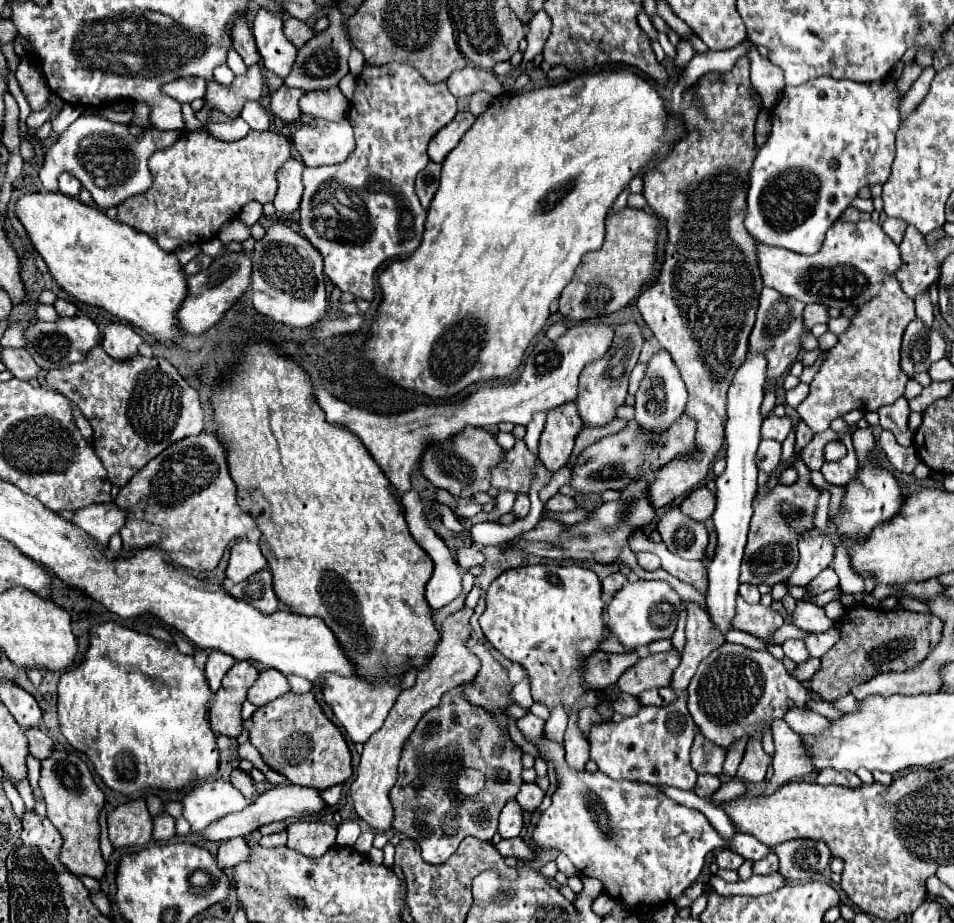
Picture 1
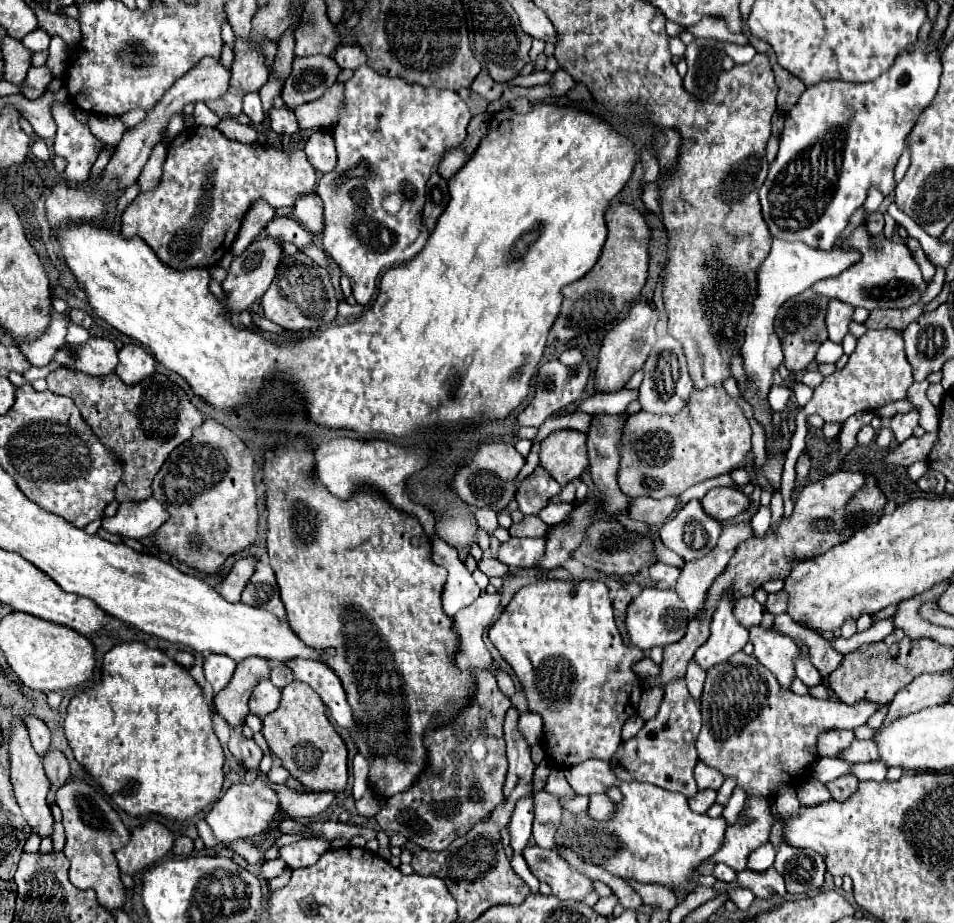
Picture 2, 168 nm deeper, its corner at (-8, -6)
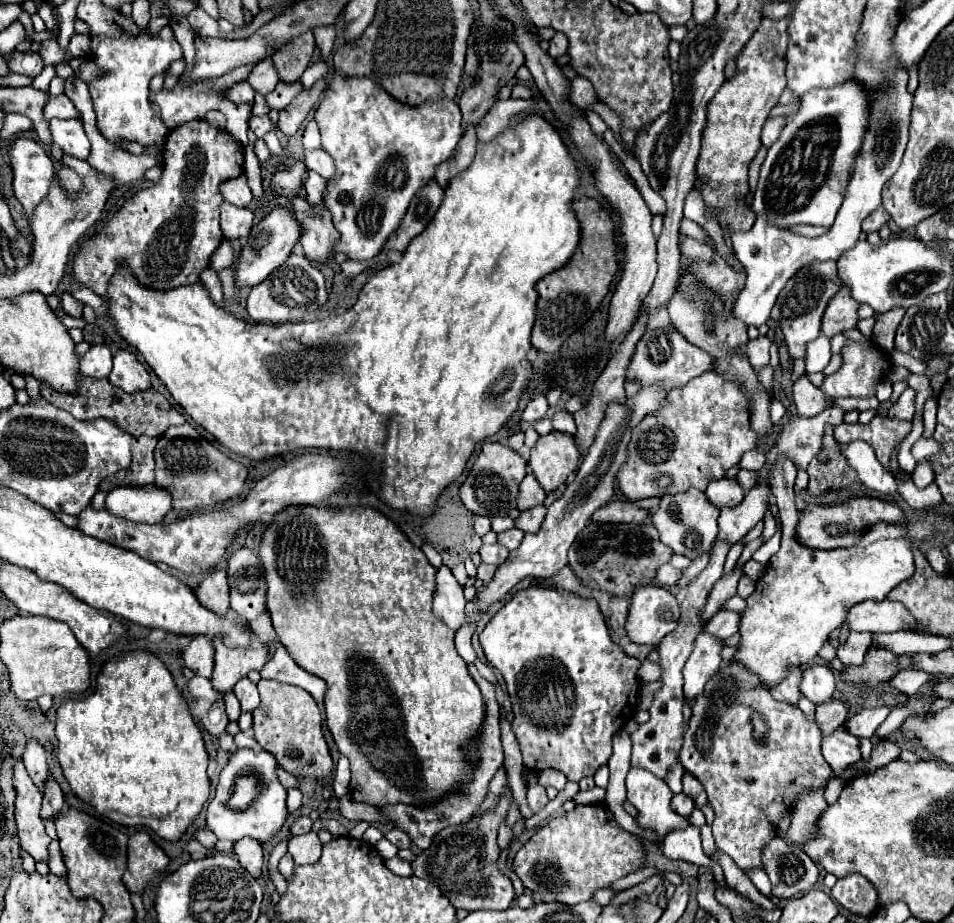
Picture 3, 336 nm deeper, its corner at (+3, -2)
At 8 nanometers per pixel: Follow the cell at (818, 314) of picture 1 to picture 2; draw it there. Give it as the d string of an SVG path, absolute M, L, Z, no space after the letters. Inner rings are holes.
M836 299L830 301L828 315L826 315L826 327L828 327L830 341L842 343L844 335L848 333L848 325L852 323L852 313L854 309L848 307L848 303L840 303Z

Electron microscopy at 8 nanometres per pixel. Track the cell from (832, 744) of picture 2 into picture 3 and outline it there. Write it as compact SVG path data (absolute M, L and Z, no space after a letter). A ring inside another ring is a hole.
M845 725L837 727L831 735L823 737L821 753L825 761L831 765L831 769L835 771L835 775L839 775L847 765L861 759L857 737L851 735Z

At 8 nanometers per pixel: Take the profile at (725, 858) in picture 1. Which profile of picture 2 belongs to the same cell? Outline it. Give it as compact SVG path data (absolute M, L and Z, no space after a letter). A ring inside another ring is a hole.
M718 863L718 865L714 867L712 875L714 875L716 879L720 879L720 881L734 881L734 879L736 879L736 871L734 871L732 867L724 865L724 863Z

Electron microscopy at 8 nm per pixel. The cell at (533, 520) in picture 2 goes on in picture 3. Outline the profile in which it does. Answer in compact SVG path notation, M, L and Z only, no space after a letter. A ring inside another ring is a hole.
M507 529L499 533L499 543L505 545L509 551L513 551L523 539L523 531L521 529Z

